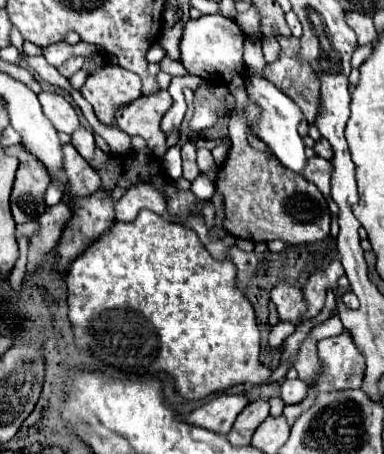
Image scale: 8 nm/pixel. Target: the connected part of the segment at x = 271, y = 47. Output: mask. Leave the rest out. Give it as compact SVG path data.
M271 40L271 42L263 42L263 54L265 54L265 60L267 60L267 62L273 62L275 58L279 58L279 54L281 54L281 46L279 46L275 40Z

